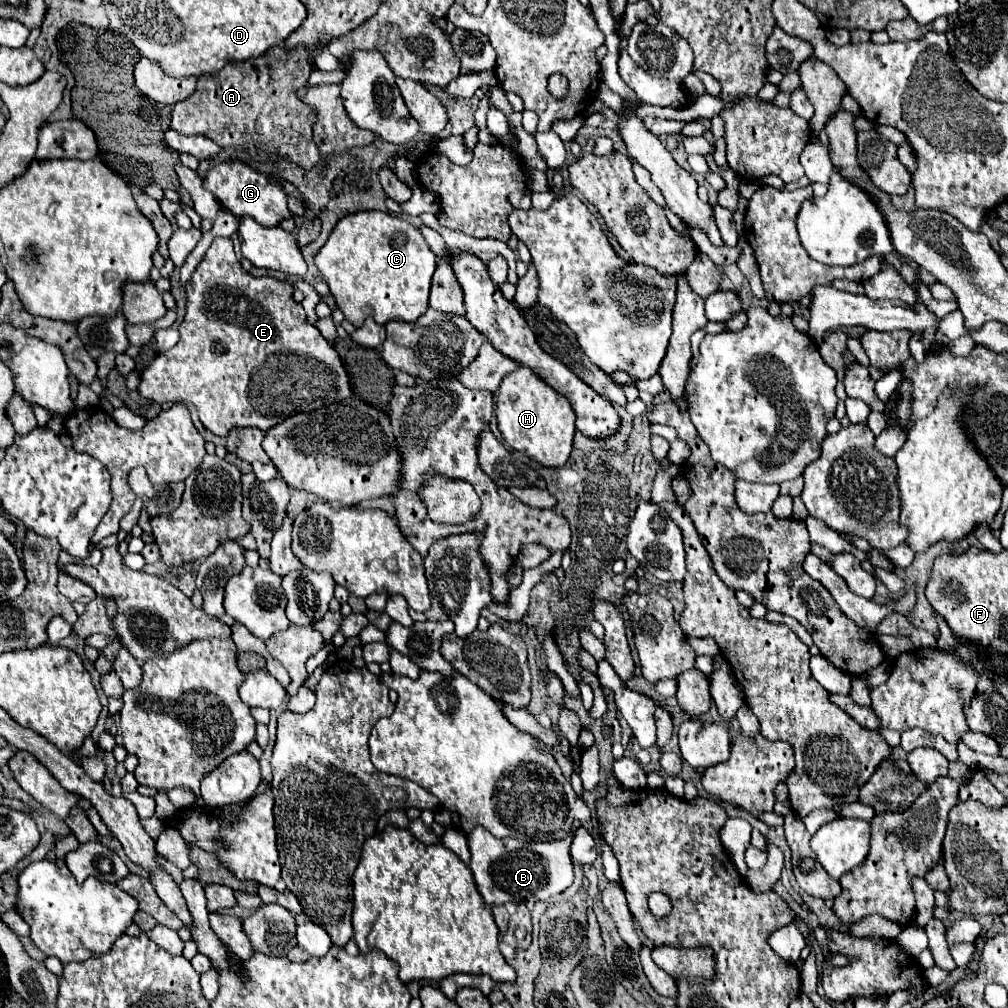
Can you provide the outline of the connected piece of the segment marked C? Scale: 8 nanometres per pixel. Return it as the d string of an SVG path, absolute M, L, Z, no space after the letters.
M370 210L348 214L336 224L328 242L316 254L316 266L322 272L326 284L330 286L336 306L354 326L362 326L368 316L372 316L378 324L386 324L390 320L416 322L428 310L430 280L436 270L436 256L432 254L416 226L394 214Z

